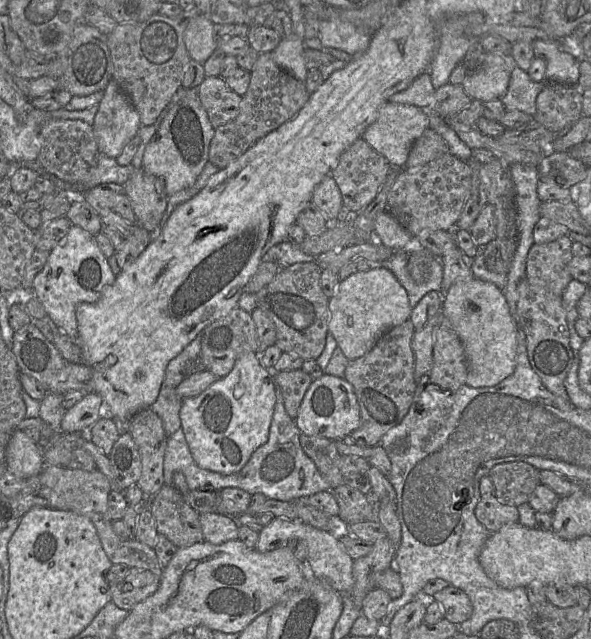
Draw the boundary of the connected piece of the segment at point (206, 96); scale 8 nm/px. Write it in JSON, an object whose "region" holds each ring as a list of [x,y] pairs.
{"region":[[[205,77],[197,96],[213,128],[232,121],[239,114],[242,96],[234,92],[221,77]]]}

